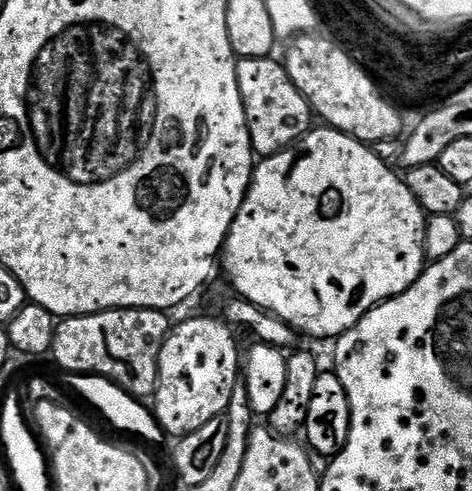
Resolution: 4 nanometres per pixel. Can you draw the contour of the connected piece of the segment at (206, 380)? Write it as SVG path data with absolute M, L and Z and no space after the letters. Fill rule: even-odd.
M189 317L170 328L159 355L157 391L151 398L151 409L158 425L173 439L199 431L203 423L211 423L228 409L243 361L232 332L224 320L213 317Z

